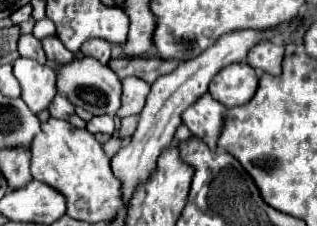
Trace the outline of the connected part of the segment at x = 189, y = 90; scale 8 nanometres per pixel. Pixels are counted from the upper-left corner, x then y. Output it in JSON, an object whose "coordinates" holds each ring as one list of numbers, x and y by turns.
{"coordinates":[[244,30,244,32,234,32,234,34,224,34,214,46,210,46,202,56,180,62,178,68,162,78,158,78,152,84,152,92,148,94,146,106,140,112,138,128,132,134,132,142,124,146,114,158,112,158,112,172,114,176,122,182,122,192,124,192,124,204,128,204,128,198,132,196,134,188,144,182,150,172,156,166,158,154,174,140,176,128,182,124,182,112,190,108,200,96,208,92,208,84,212,78,218,74,218,70,234,64,234,62,244,62,246,52,262,40,262,30]]}

